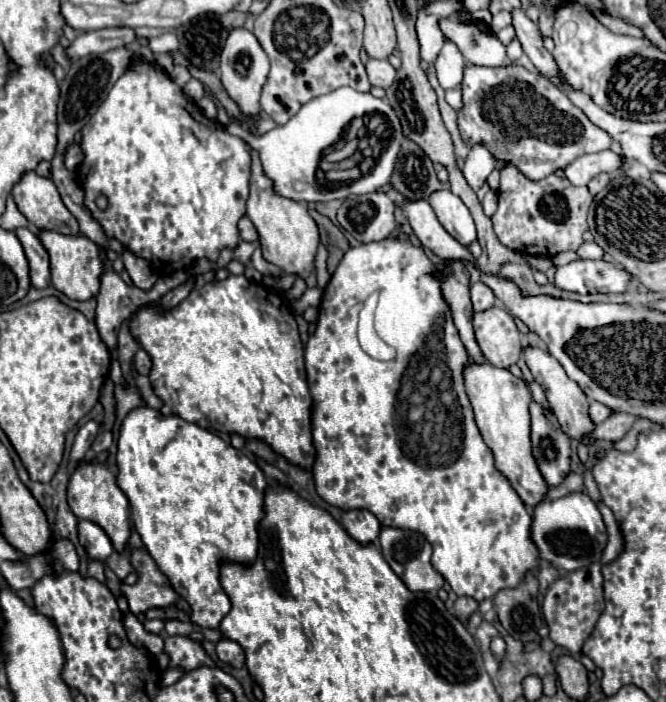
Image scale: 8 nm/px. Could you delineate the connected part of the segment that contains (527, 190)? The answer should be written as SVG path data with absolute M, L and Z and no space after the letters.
M509 165L501 169L501 185L497 189L497 195L499 195L499 207L497 207L497 213L491 217L491 221L499 241L505 247L523 255L555 257L561 251L575 251L583 243L583 233L587 231L587 209L593 201L587 187L575 187L569 183L567 177L557 177L555 173L551 173L541 181L529 181L529 177L525 177L515 165Z

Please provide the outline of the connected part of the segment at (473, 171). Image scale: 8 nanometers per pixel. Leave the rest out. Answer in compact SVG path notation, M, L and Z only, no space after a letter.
M473 145L465 159L463 175L465 175L467 183L477 191L495 167L499 167L499 161L493 157L493 153L489 153L489 149L485 149L485 145Z

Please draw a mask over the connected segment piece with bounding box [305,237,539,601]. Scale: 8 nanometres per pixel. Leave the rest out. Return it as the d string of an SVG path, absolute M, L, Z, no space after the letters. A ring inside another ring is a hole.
M389 237L385 241L351 247L345 253L337 271L333 273L333 277L329 279L329 283L323 291L321 305L319 305L317 329L305 345L305 371L307 371L309 391L313 397L313 417L311 417L313 447L317 451L315 463L311 469L313 479L315 479L315 491L329 505L335 505L343 511L367 509L379 519L381 525L423 533L433 547L433 559L431 559L433 567L445 577L445 581L451 585L451 589L457 595L467 595L467 597L473 597L475 601L483 601L487 597L493 597L499 589L517 587L521 577L525 577L527 571L537 569L539 553L537 553L537 547L533 545L531 535L529 535L531 515L525 511L523 501L517 497L517 491L509 485L509 481L505 481L505 477L501 477L501 473L497 473L497 469L493 469L493 453L489 453L489 447L485 445L481 433L477 433L477 423L473 421L473 409L469 405L469 397L467 397L465 385L463 385L463 367L467 363L469 363L469 355L467 355L465 347L461 345L461 339L457 337L457 329L453 325L451 311L441 297L441 277L435 274L435 265L422 248L414 246L405 237L399 237L399 239ZM371 293L379 293L377 333L387 345L391 345L397 351L395 359L391 359L391 361L377 361L377 359L369 357L357 341L359 309L363 307L365 299Z

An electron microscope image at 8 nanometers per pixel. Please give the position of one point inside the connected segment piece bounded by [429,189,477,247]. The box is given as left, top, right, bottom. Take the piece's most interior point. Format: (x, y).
(450, 210)

